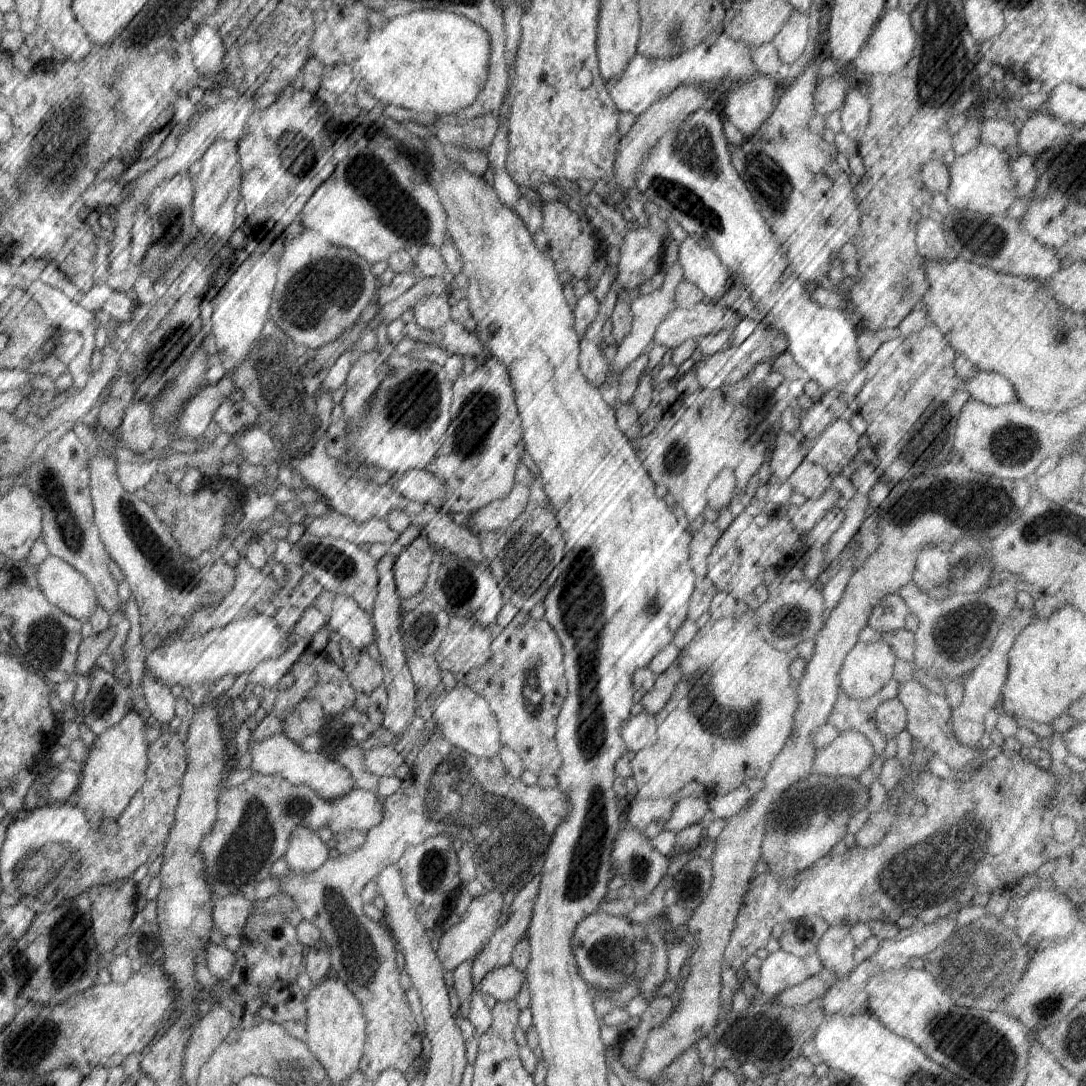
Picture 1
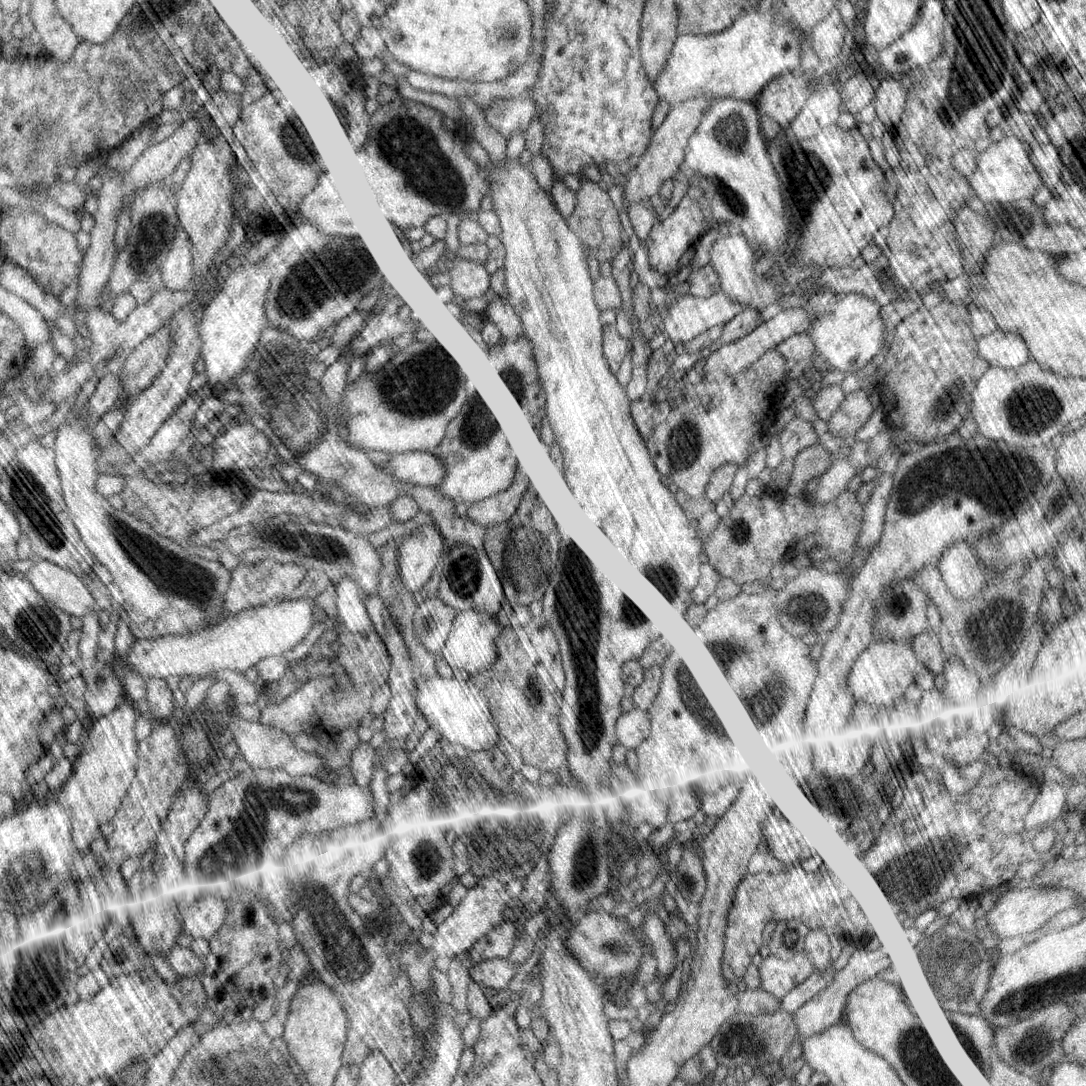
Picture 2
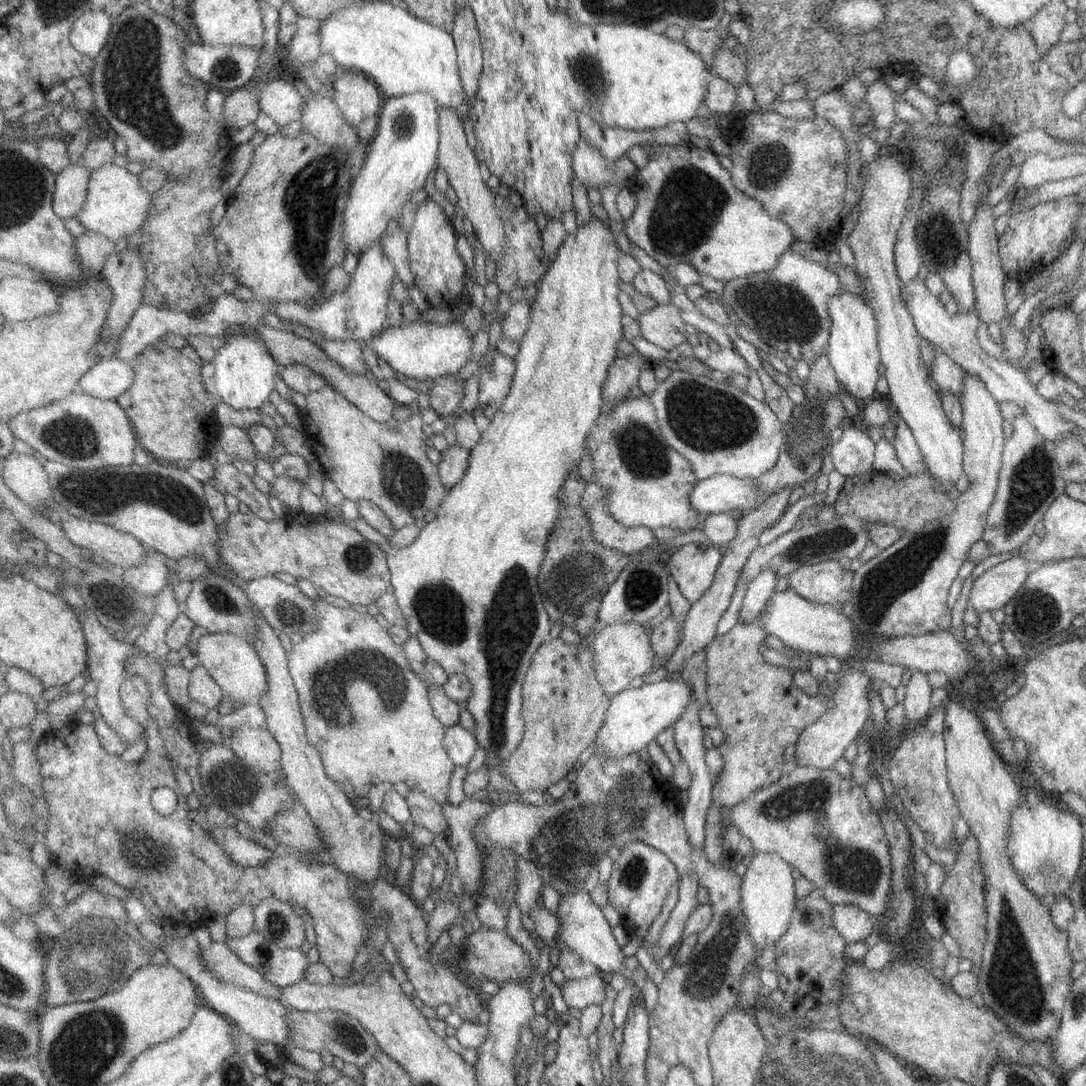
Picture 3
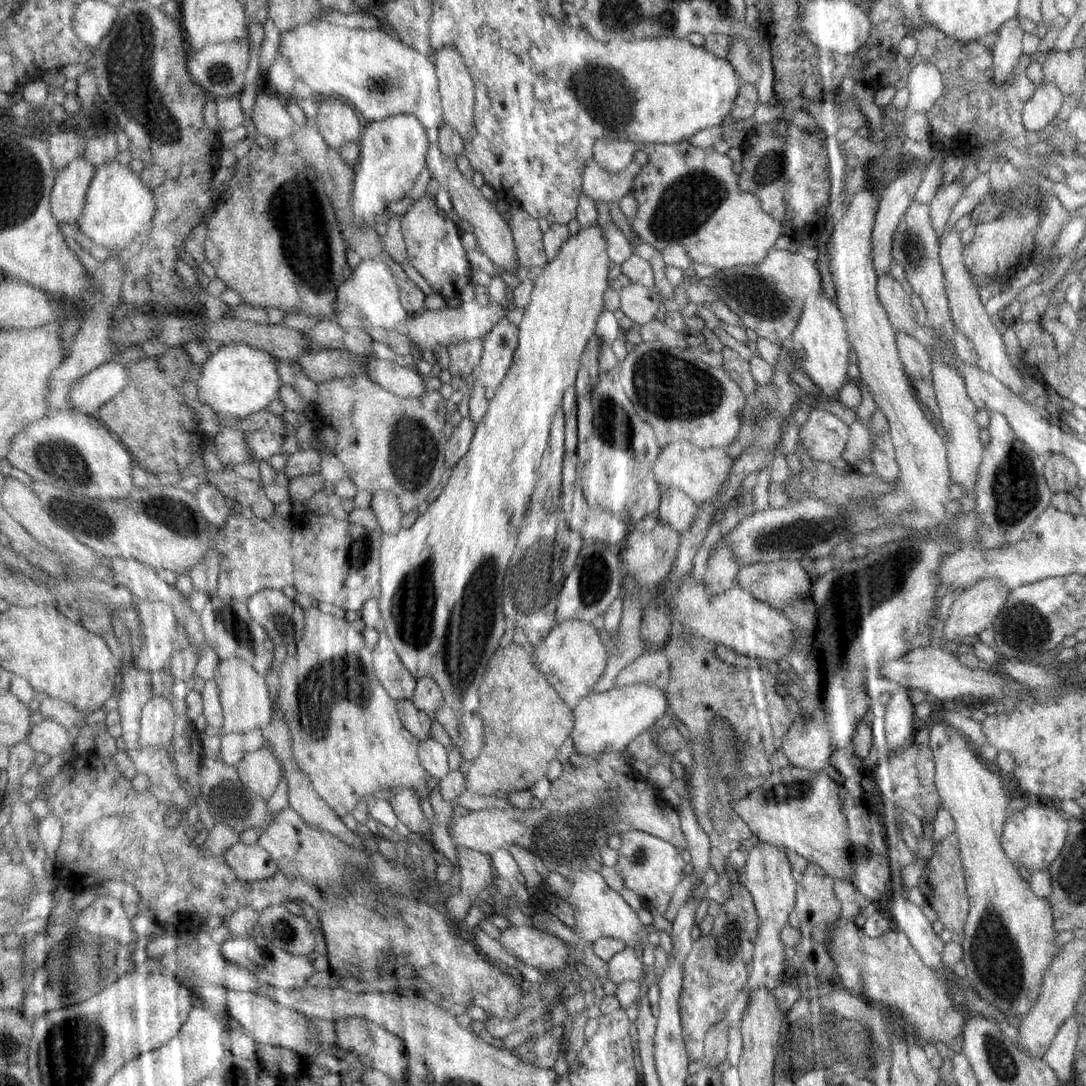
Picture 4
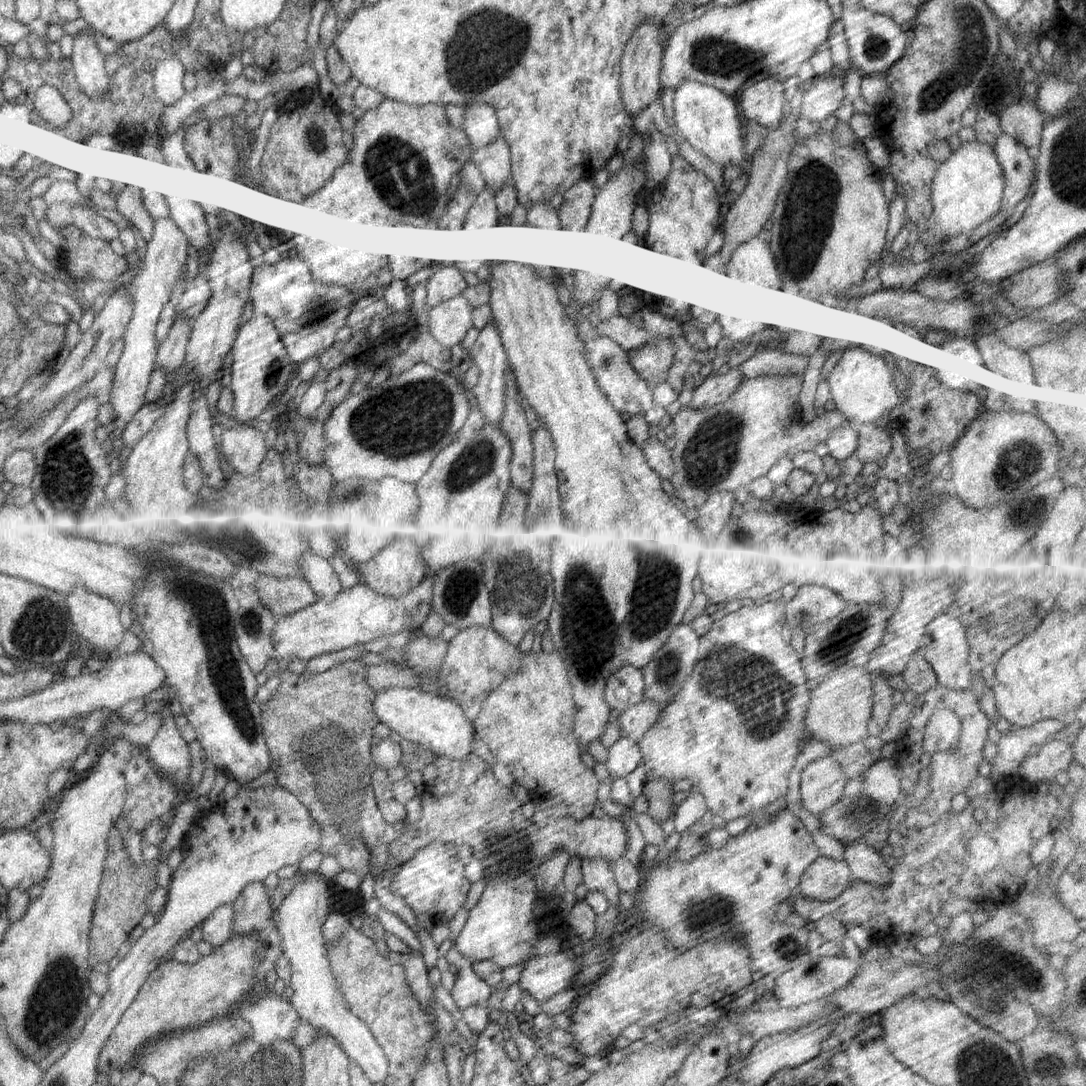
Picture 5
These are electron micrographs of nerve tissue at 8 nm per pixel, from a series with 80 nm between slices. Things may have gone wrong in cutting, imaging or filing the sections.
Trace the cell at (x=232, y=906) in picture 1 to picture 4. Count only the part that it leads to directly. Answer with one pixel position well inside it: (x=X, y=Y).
(x=852, y=903)

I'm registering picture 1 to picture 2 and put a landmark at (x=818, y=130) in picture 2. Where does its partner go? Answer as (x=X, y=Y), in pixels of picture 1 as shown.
(x=784, y=140)

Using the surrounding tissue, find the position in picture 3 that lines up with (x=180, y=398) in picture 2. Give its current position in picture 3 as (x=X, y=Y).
(x=897, y=400)

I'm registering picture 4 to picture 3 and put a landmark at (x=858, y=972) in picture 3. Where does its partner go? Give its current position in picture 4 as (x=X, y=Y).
(x=858, y=942)

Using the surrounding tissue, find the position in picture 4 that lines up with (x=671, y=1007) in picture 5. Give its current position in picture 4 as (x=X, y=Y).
(x=417, y=986)

